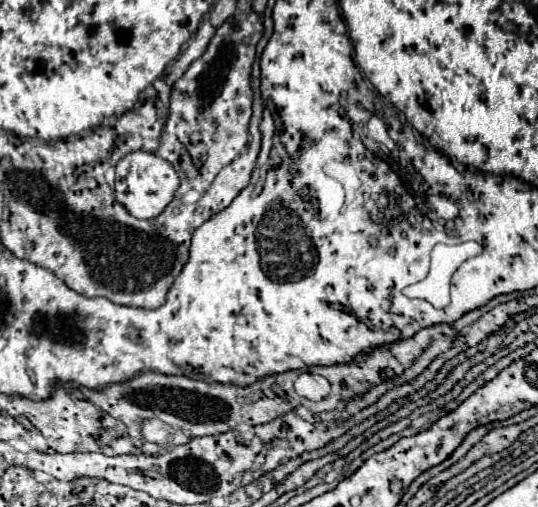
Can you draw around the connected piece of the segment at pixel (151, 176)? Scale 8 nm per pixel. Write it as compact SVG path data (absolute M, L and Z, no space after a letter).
M134 151L134 153L128 153L124 159L120 159L120 163L116 165L116 187L114 187L116 199L136 219L152 219L160 215L164 207L174 199L178 185L180 185L180 179L174 167L154 153Z

